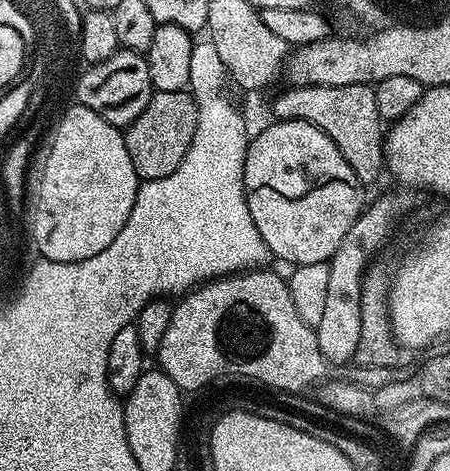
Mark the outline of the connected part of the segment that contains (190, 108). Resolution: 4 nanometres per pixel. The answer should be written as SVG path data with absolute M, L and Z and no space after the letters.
M179 91L154 92L147 103L143 115L135 119L124 130L127 143L127 155L131 155L131 163L135 163L135 171L141 181L163 179L183 163L187 155L187 147L191 147L191 139L195 139L197 130L197 105L193 102L193 94Z

